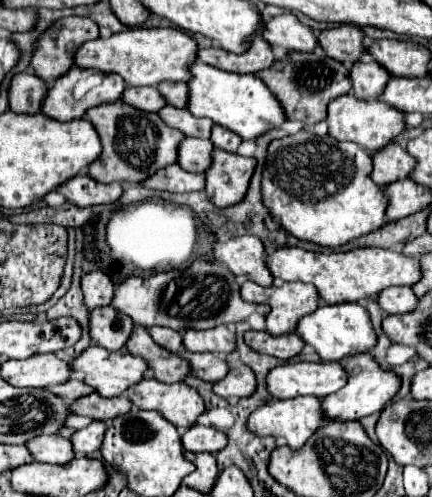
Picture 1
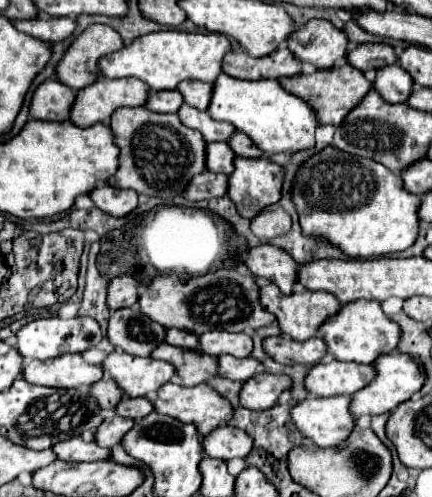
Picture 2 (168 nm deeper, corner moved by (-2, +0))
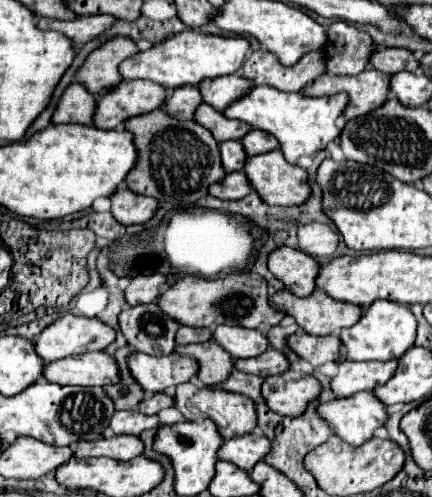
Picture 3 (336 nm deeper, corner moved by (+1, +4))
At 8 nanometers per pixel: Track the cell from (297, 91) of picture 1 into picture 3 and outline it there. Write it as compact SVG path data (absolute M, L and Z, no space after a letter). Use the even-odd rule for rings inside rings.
M374 68L360 72L358 76L318 76L310 86L302 90L306 96L334 96L346 92L350 104L344 110L344 118L352 120L380 108L388 100L390 76Z

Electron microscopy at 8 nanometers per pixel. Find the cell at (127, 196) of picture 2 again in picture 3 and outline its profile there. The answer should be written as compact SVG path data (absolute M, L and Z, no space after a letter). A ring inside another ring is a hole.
M120 188L112 200L112 214L120 224L146 224L158 210L158 200L140 196L136 192L130 192L128 188Z

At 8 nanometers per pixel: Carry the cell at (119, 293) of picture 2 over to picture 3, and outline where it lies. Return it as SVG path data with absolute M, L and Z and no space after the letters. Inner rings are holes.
M152 274L152 276L136 276L132 278L132 284L124 290L124 296L130 306L138 304L150 304L156 302L160 296L160 288L166 284L164 274Z

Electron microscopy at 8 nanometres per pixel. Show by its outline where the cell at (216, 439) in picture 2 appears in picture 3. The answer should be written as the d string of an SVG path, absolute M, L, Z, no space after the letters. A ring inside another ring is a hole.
M252 432L246 436L238 436L232 440L226 440L222 448L218 450L220 460L228 460L236 464L244 472L252 472L252 468L270 454L272 444L262 432Z

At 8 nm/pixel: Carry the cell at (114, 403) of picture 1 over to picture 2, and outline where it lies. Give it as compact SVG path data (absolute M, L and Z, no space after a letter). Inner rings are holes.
M127 398L117 404L115 414L125 418L141 418L141 416L147 416L151 410L153 410L153 404L147 398Z

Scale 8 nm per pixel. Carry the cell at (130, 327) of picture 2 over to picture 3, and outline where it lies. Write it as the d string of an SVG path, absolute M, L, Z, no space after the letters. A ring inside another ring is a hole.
M142 304L126 308L120 314L120 330L136 352L150 356L168 356L174 352L176 320L160 312L158 304Z

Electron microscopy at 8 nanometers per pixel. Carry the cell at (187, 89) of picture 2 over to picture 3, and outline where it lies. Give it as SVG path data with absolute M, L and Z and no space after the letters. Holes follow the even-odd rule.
M230 74L230 76L218 76L214 80L202 80L198 88L206 104L224 112L230 104L234 104L234 100L246 96L246 92L250 92L252 86L254 84L250 84L250 80L246 80L244 76Z

